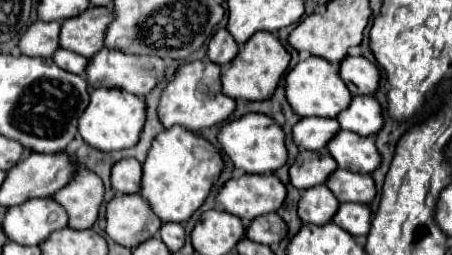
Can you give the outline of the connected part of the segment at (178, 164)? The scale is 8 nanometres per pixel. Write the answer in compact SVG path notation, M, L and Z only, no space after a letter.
M172 127L158 135L148 151L148 157L142 165L142 187L140 195L148 201L150 209L166 223L184 223L192 213L204 203L206 195L212 189L212 179L222 171L220 153L200 135L184 129Z

